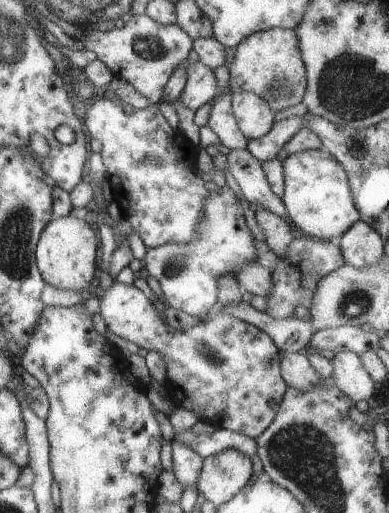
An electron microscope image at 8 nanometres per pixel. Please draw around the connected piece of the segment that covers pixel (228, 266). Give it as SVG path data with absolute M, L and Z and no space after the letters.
M224 184L209 192L204 200L203 214L195 227L195 238L188 243L168 242L147 248L144 261L150 275L159 281L162 295L172 306L192 317L202 318L219 301L218 278L237 274L246 262L257 261L254 239L246 224L242 204L230 186Z

